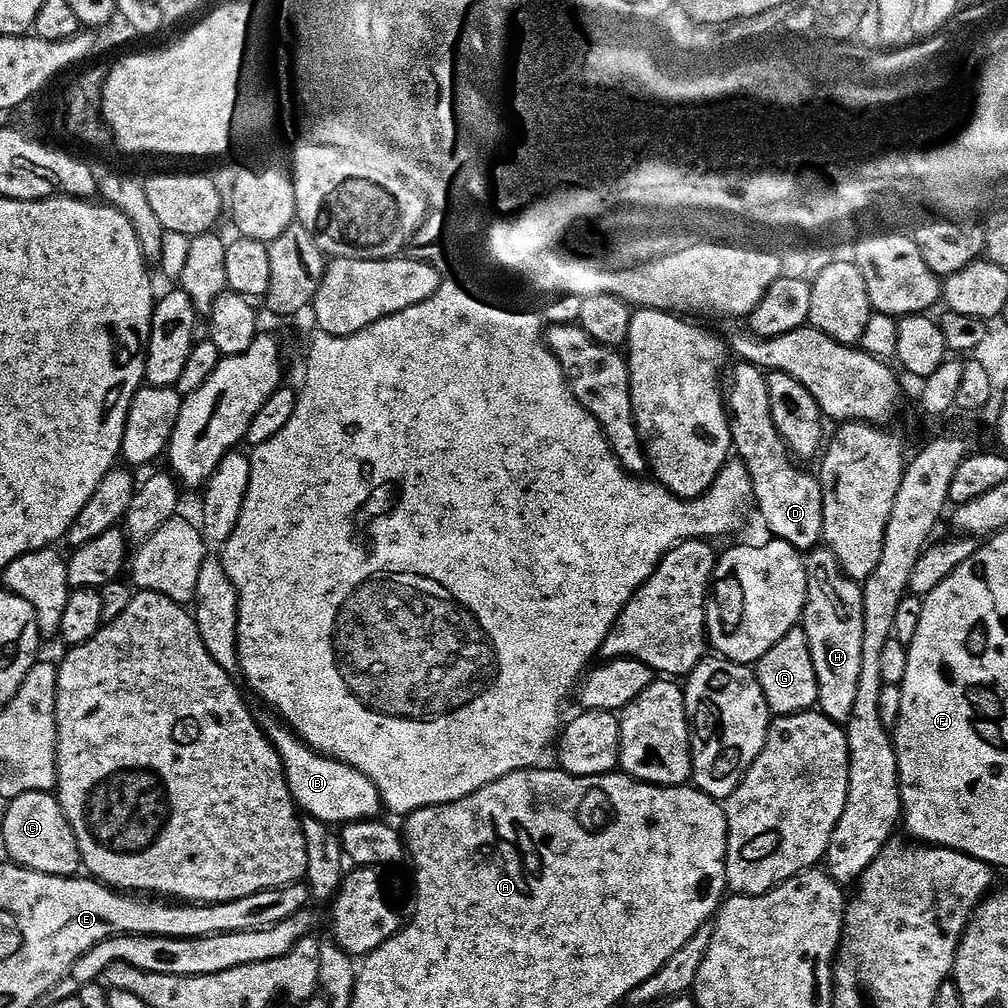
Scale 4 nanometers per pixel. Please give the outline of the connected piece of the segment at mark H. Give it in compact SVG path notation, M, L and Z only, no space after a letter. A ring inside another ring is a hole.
M826 546L812 549L806 556L808 593L804 607L802 627L810 638L810 658L814 658L814 674L818 678L819 711L829 716L835 724L847 725L854 714L854 701L858 698L858 674L862 674L862 622L864 621L863 587L845 575L840 563Z

